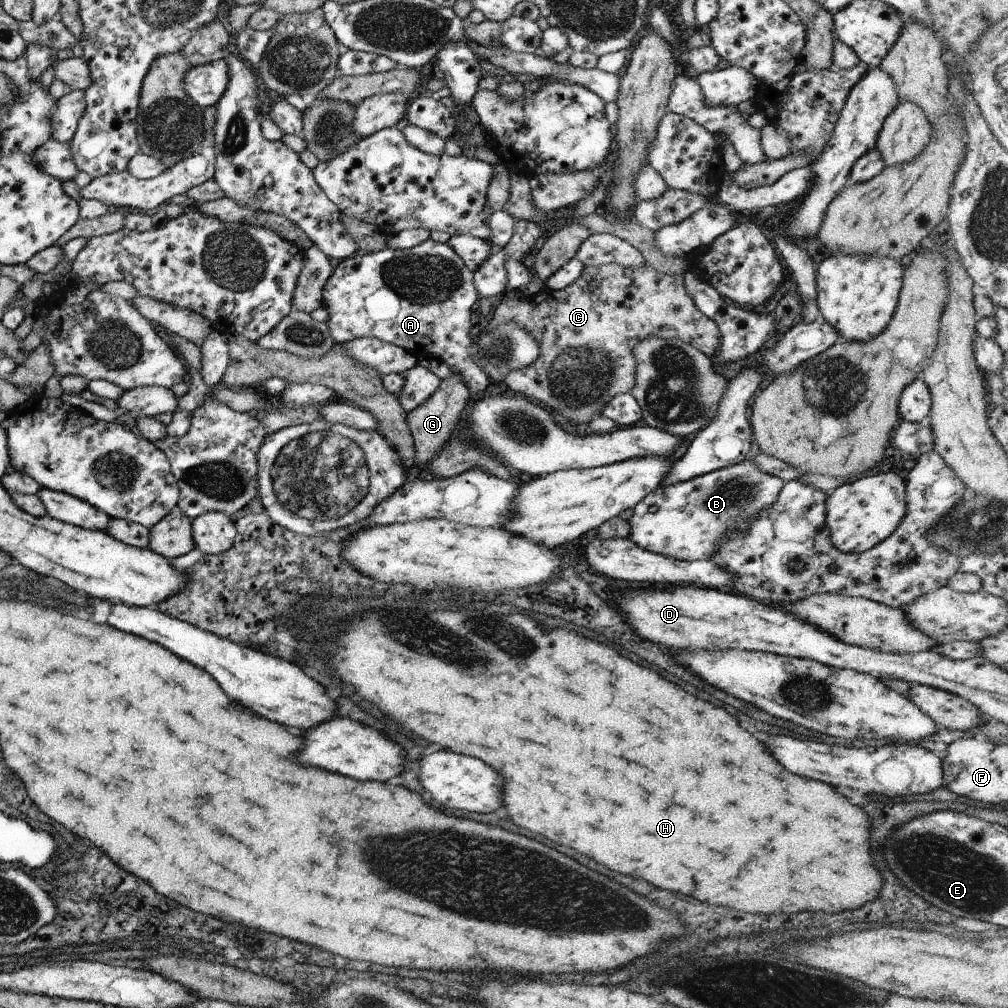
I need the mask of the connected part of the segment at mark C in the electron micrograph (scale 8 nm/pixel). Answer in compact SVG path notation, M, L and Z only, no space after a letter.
M646 262L640 268L627 268L615 263L594 267L588 265L582 270L582 276L567 288L544 288L528 298L508 295L498 306L494 316L485 322L485 329L490 330L506 322L514 322L516 326L520 326L520 330L524 328L524 332L528 332L532 340L538 342L540 350L534 364L506 374L506 387L528 396L548 410L556 410L576 424L591 423L602 412L602 406L606 406L614 396L632 390L636 378L634 348L644 338L656 336L679 339L711 358L714 350L720 347L722 337L716 322L696 307L692 296L686 291L682 274L662 274Z

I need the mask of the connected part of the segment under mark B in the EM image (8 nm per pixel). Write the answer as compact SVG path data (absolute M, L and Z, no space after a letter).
M746 459L739 464L720 468L693 480L661 486L635 506L629 520L629 540L639 548L673 560L712 560L728 534L750 528L758 512L770 508L785 486L784 480L766 472Z

